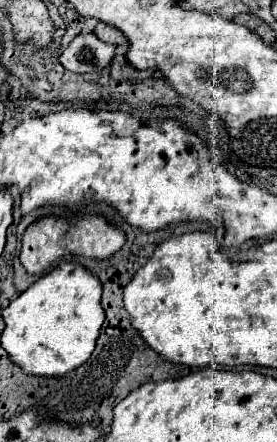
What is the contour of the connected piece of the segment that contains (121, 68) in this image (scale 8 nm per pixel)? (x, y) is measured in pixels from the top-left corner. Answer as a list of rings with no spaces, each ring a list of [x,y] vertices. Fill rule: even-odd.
[[[118,53],[110,65],[110,75],[112,79],[118,79],[118,81],[142,81],[142,79],[148,79],[152,77],[152,69],[148,71],[138,71],[134,69],[128,61],[126,61],[126,55],[124,53]]]

